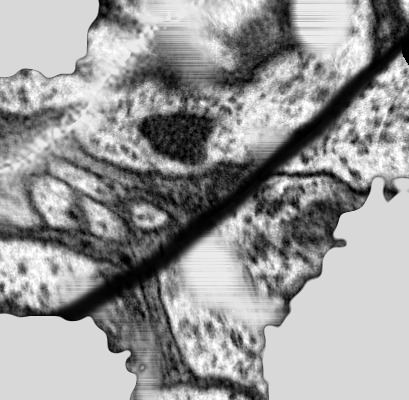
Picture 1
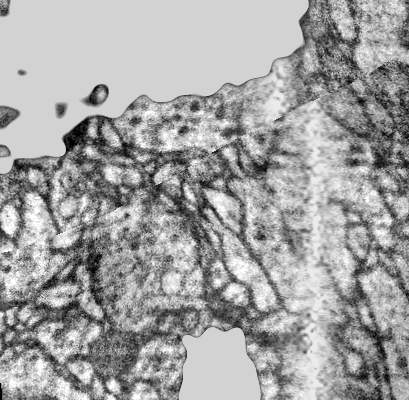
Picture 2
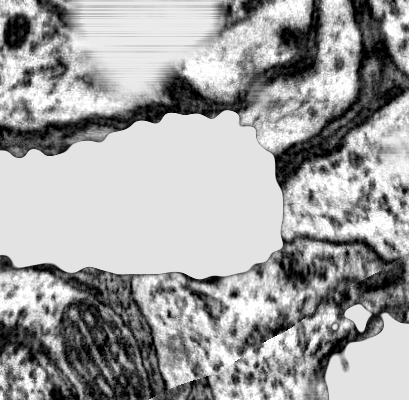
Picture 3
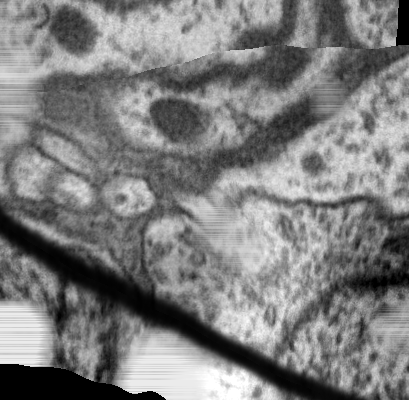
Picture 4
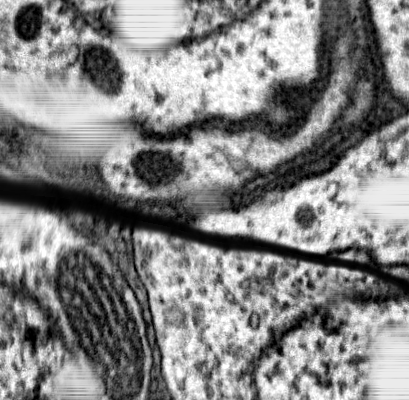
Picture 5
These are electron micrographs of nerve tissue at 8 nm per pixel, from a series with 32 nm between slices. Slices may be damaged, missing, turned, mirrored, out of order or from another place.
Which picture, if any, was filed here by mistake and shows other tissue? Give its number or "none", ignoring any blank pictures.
2

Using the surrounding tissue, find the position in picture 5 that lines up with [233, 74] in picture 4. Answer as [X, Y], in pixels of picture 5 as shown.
[225, 121]

